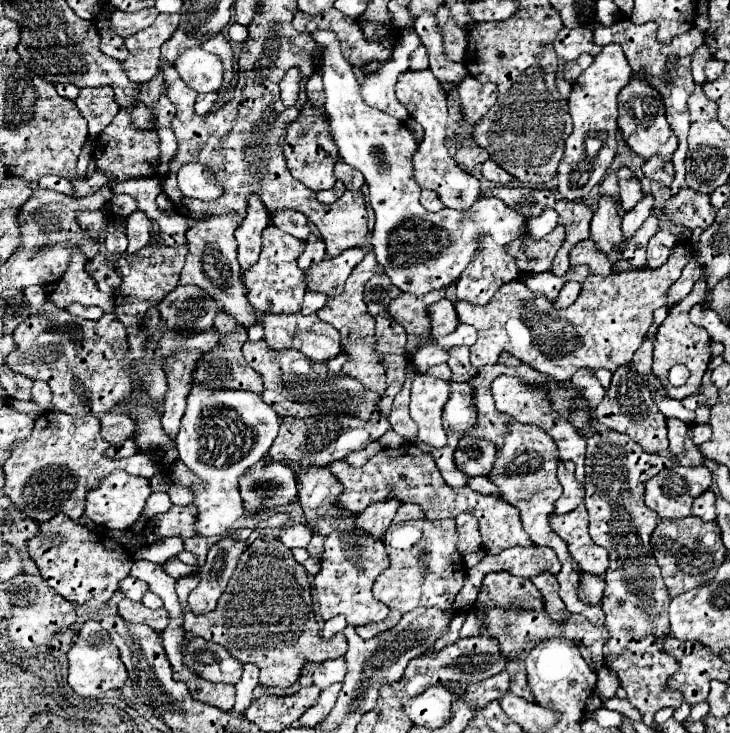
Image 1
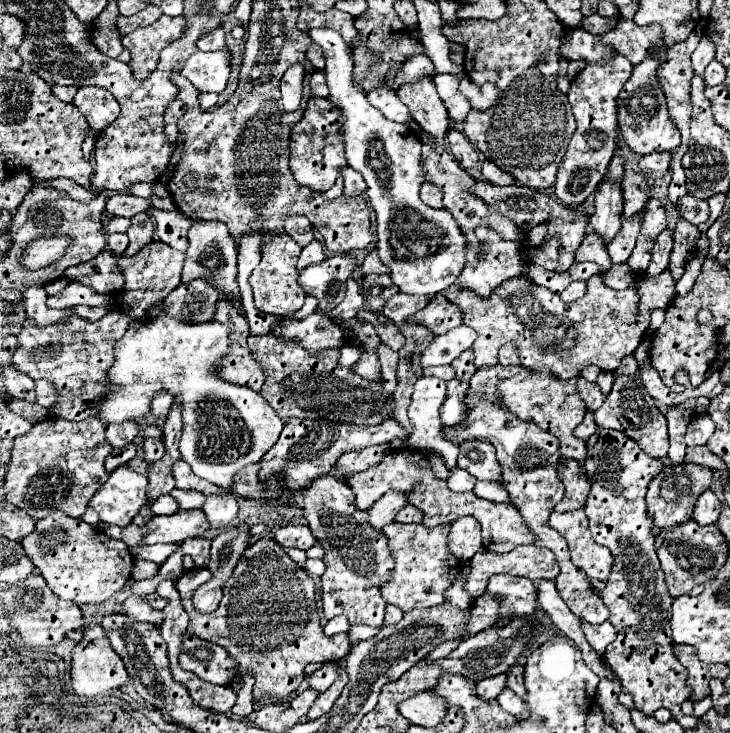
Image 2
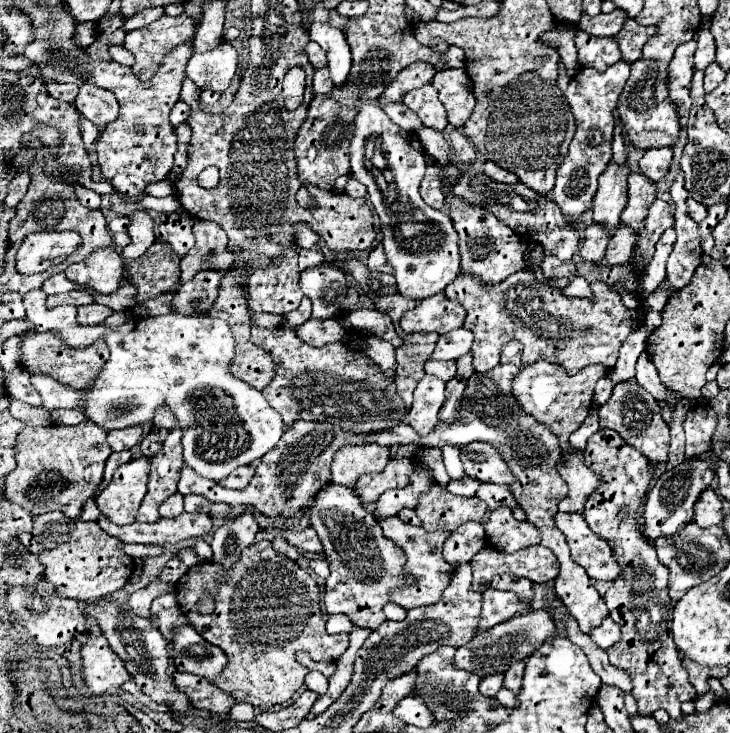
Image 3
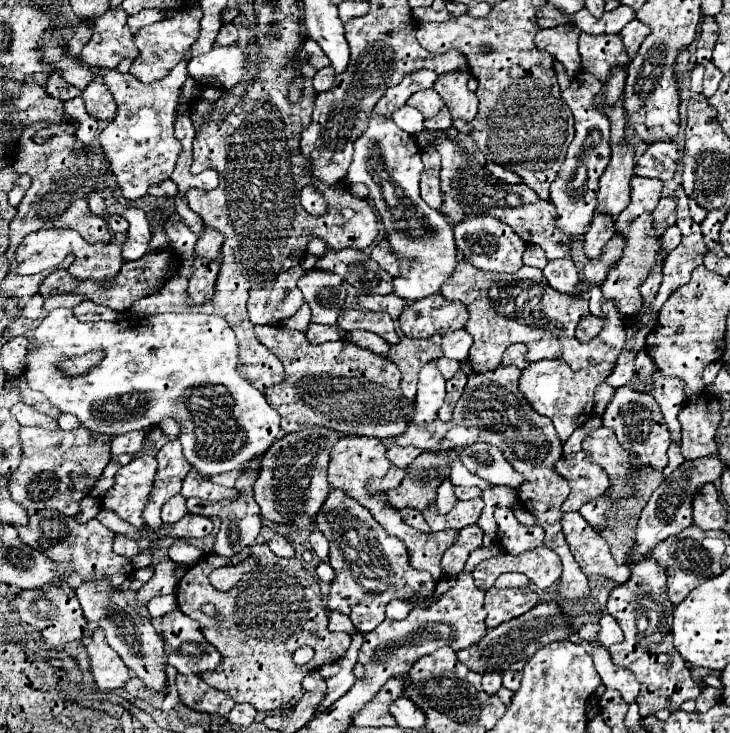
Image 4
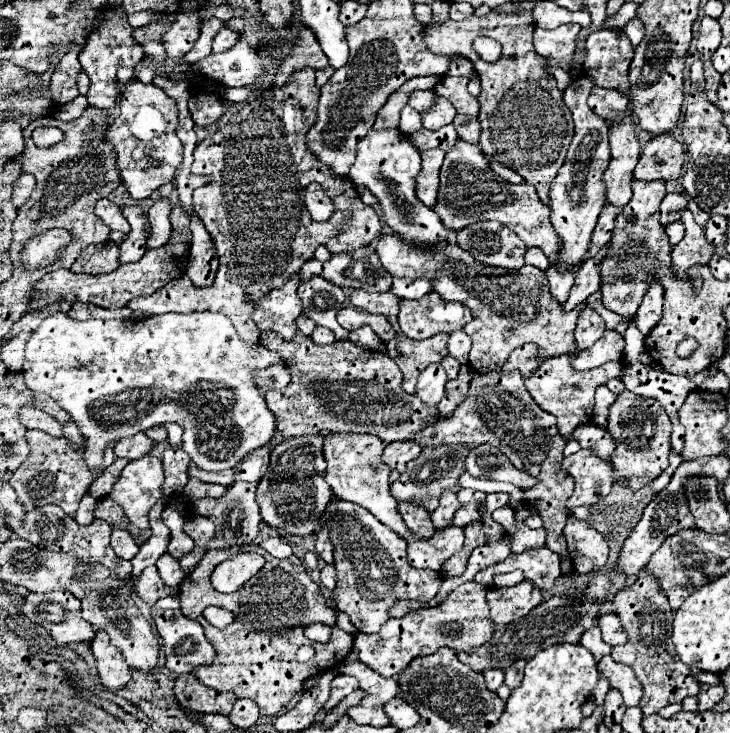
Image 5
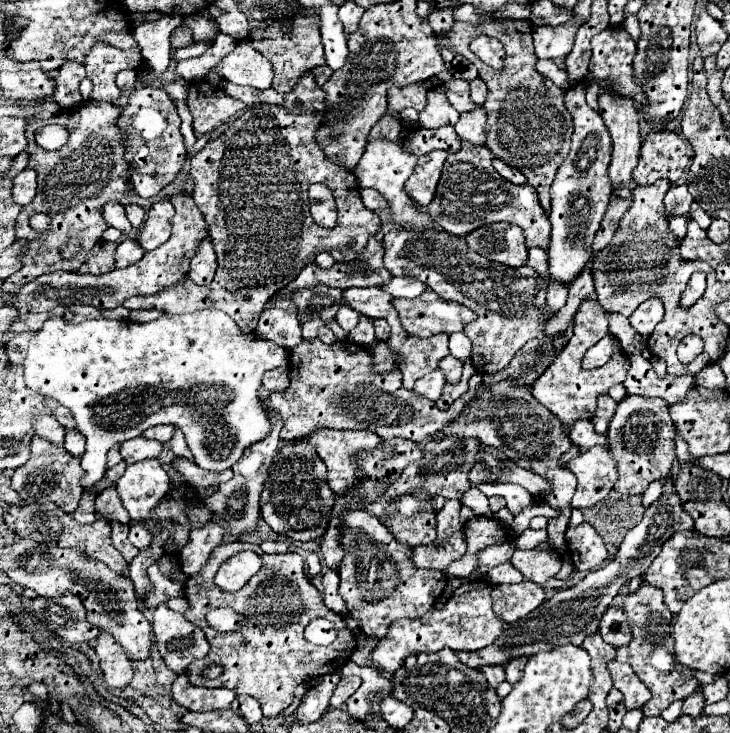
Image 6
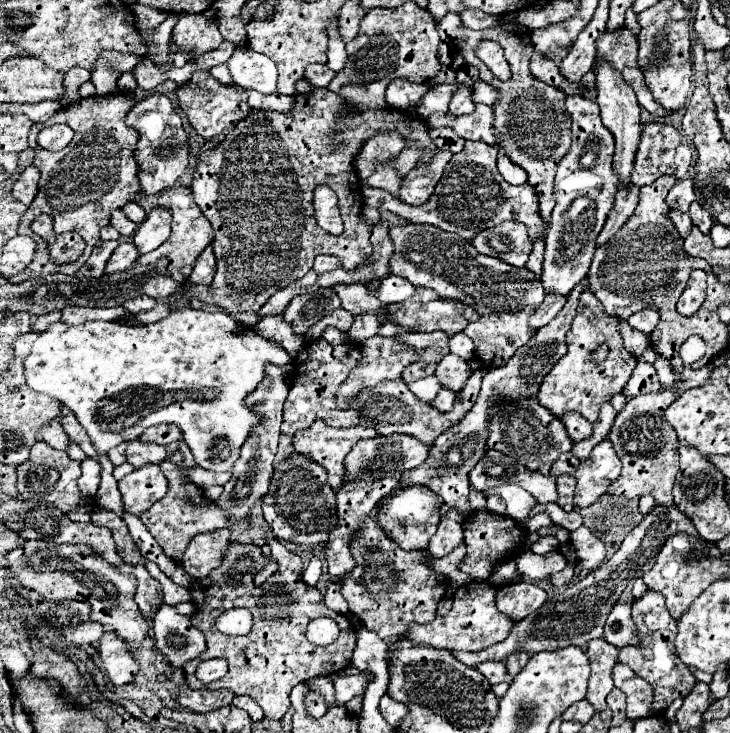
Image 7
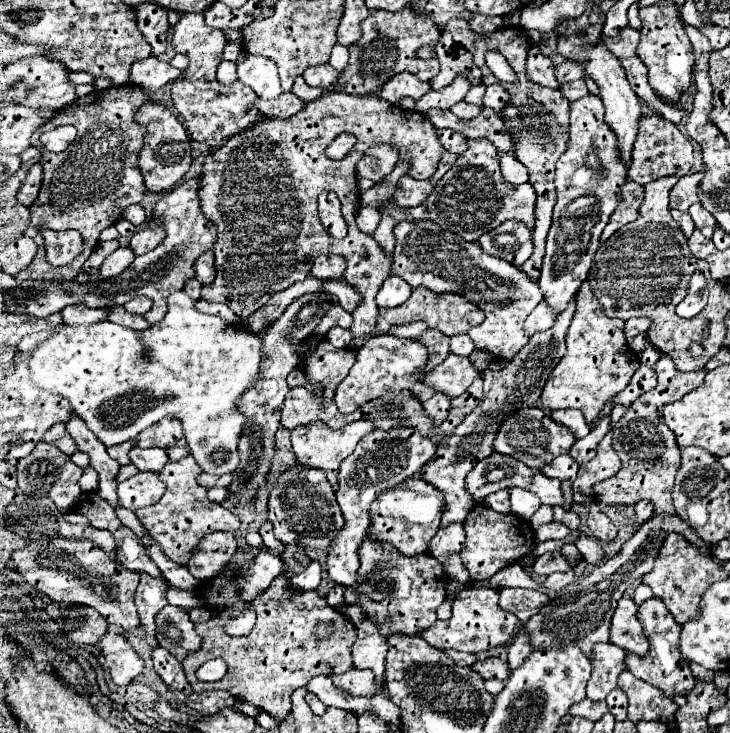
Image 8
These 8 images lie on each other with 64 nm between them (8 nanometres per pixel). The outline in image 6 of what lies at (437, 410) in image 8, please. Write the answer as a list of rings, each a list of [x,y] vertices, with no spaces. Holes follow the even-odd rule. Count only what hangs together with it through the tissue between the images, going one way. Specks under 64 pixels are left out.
[[[466,362],[464,368],[470,368],[470,372],[466,372],[466,374],[462,376],[460,384],[446,384],[446,386],[444,386],[442,396],[436,400],[436,406],[438,406],[438,408],[448,408],[458,396],[462,396],[462,394],[468,390],[468,380],[470,380],[472,374],[476,374],[476,368],[472,368],[470,362]]]

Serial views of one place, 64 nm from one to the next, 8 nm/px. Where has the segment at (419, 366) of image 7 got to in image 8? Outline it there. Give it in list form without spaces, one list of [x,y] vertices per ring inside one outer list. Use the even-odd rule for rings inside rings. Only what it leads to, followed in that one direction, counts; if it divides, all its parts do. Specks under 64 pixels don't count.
[[[438,329],[426,330],[420,338],[420,342],[428,348],[428,366],[424,372],[430,372],[438,364],[442,364],[446,360],[446,356],[450,354],[450,338],[440,334]]]

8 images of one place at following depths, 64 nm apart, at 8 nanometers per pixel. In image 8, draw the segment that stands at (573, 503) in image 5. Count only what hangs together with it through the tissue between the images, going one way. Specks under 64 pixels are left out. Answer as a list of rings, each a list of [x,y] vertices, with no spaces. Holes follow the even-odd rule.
[[[610,430],[604,440],[598,446],[598,454],[594,460],[588,464],[582,464],[578,470],[578,478],[574,480],[574,500],[578,504],[590,502],[592,500],[592,486],[596,482],[602,482],[606,478],[612,478],[620,470],[620,458],[616,450],[612,448],[612,436],[614,432]]]

